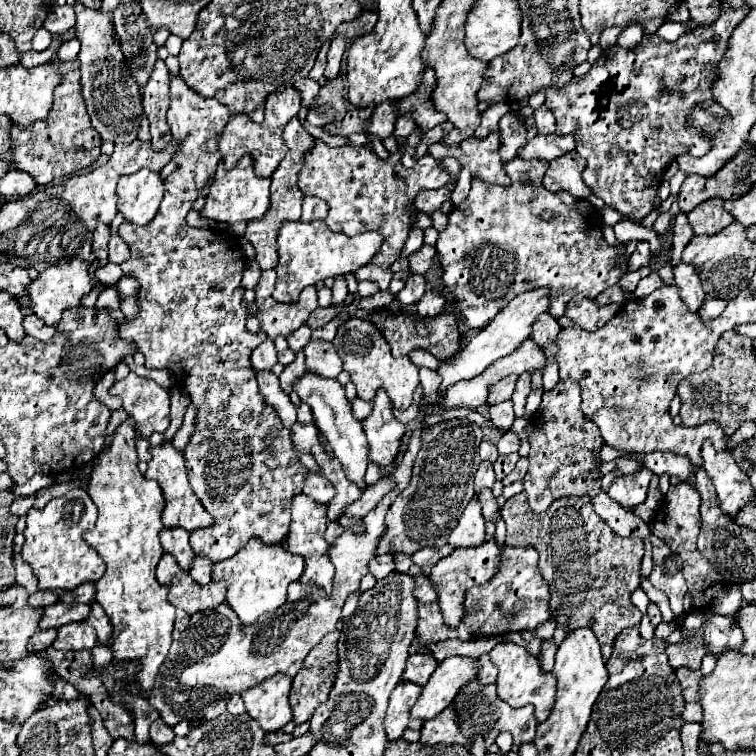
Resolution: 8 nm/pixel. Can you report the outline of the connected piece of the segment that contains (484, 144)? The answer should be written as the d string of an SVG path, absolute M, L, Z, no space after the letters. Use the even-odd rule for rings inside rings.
M499 132L489 134L487 138L467 138L459 146L447 146L443 142L429 148L429 154L435 158L455 158L461 166L469 168L473 174L481 176L487 184L509 186L511 180L503 170L503 162L499 158Z

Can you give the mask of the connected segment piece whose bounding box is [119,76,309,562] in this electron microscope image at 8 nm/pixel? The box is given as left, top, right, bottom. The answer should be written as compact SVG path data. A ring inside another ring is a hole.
M181 76L171 80L171 108L167 112L167 122L173 136L187 136L179 142L179 148L173 154L173 162L177 162L179 168L165 178L165 196L155 218L147 226L135 226L125 220L119 228L119 236L131 250L131 258L123 262L121 268L127 276L137 278L141 284L137 294L139 312L133 320L121 322L119 336L137 344L145 356L147 368L171 370L175 382L187 388L191 402L199 408L195 424L197 430L185 448L185 460L193 492L215 518L215 524L211 528L191 532L191 548L195 554L209 558L211 562L231 558L247 544L247 538L251 536L259 538L263 544L279 544L291 522L291 498L303 492L305 478L309 474L293 450L291 432L281 424L275 408L263 400L249 362L253 348L267 336L251 334L245 328L247 310L243 308L245 288L241 286L241 278L247 262L241 254L239 238L231 232L191 228L185 222L185 208L191 208L193 200L201 196L209 176L217 170L221 160L217 140L219 134L223 134L229 116L231 112L219 100L195 94Z

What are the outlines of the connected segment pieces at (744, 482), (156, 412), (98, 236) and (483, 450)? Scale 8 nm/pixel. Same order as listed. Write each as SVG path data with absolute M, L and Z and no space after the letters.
M711 440L703 444L701 456L703 456L703 468L707 470L709 478L715 484L723 514L735 520L737 512L755 496L747 472L743 472L735 462L735 458L731 458L731 450L717 452Z
M129 372L129 376L115 382L109 392L123 400L125 412L135 420L135 428L143 438L169 428L169 392L157 382Z
M107 224L95 226L95 232L93 232L93 254L99 262L99 266L107 264L107 236L109 236L109 232L111 230Z
M487 441L481 442L478 454L482 461L489 461L492 463L495 462L499 456L496 446Z

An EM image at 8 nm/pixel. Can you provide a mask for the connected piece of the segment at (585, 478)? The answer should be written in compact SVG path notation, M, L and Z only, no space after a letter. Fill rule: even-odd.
M559 380L553 390L547 390L543 394L543 400L539 404L537 416L532 420L533 431L529 436L529 472L523 478L525 492L529 496L529 506L533 512L543 512L555 502L555 498L581 498L587 496L593 502L593 510L611 526L611 530L619 536L633 536L641 540L651 538L651 528L641 518L637 518L633 512L623 510L617 506L615 500L607 496L601 488L601 472L597 462L599 450L605 444L603 436L599 434L599 428L595 422L583 418L581 412L581 394L579 386L575 382Z

